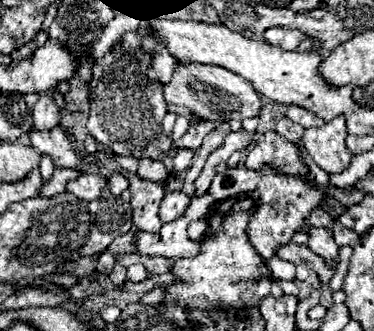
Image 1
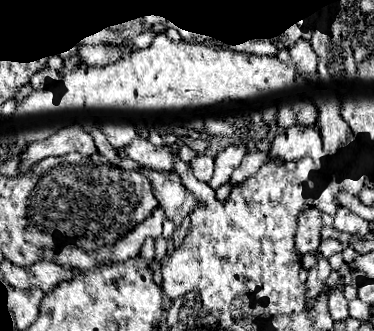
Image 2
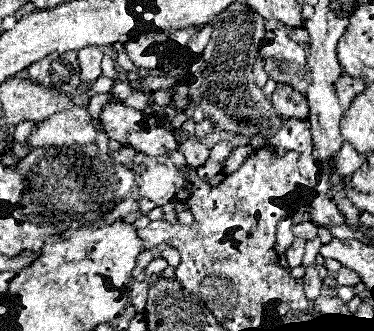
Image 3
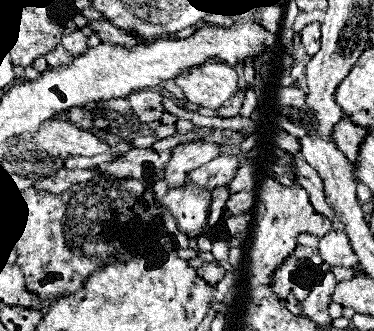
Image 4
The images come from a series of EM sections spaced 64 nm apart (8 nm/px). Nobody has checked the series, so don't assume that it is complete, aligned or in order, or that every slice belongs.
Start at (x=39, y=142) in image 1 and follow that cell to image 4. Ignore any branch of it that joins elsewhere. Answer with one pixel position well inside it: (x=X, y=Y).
(x=185, y=159)

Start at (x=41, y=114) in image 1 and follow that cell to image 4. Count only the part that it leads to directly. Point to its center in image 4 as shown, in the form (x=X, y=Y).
(x=147, y=105)

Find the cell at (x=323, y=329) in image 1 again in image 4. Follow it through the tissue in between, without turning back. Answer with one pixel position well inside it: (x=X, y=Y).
(x=364, y=323)

